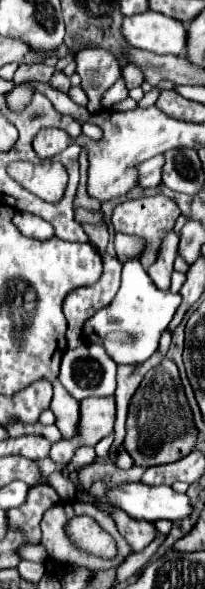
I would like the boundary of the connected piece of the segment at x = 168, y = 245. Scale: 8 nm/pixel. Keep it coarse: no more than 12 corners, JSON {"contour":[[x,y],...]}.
{"contour":[[173,231],[147,271],[155,287],[169,291],[177,243]]}

